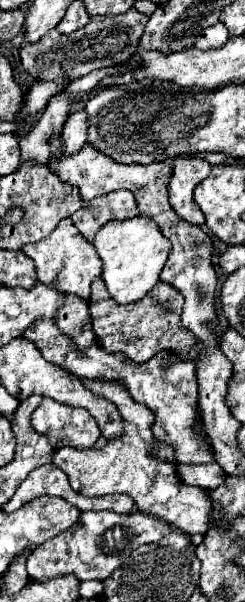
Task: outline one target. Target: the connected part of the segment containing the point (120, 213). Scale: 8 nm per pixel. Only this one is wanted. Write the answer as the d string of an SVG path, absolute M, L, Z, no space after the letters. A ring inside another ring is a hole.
M115 190L103 196L97 196L71 216L77 230L83 234L87 242L93 242L95 232L109 220L125 220L129 216L139 216L135 196L127 190Z

